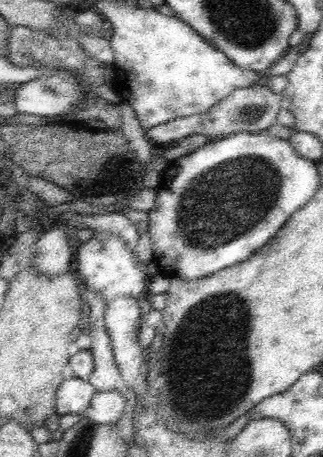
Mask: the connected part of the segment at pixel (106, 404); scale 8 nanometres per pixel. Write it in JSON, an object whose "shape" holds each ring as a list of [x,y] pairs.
{"shape":[[[121,388],[115,390],[95,392],[89,406],[84,412],[84,417],[97,424],[116,423],[124,414],[125,396],[120,392]]]}

